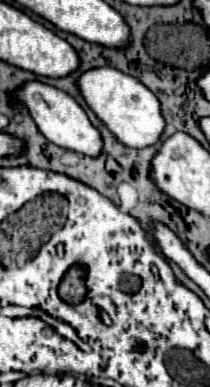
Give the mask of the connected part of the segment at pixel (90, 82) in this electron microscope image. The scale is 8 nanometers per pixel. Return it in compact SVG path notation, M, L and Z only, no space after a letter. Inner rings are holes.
M98 67L98 69L90 69L90 71L82 73L78 79L78 87L80 87L86 103L94 109L94 113L106 123L106 127L126 147L142 149L142 147L154 145L160 139L160 135L166 127L166 121L164 121L164 115L160 109L160 101L136 77L126 75L114 67Z

